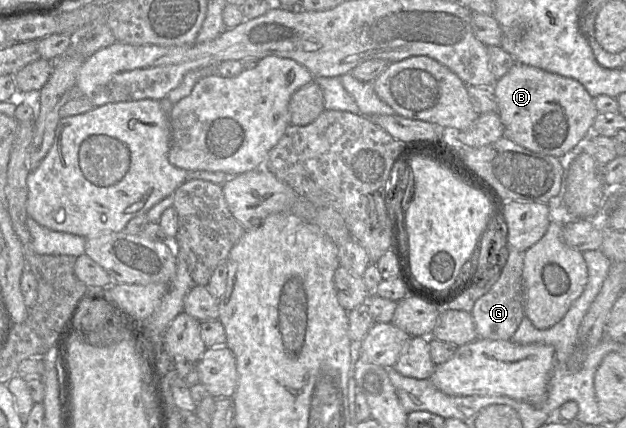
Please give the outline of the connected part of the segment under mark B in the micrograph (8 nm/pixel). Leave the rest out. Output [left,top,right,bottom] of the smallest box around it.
[491,63,598,159]

